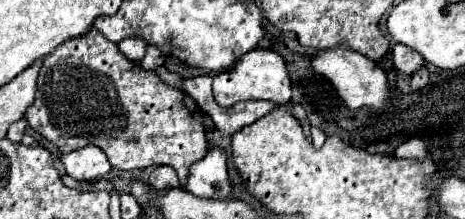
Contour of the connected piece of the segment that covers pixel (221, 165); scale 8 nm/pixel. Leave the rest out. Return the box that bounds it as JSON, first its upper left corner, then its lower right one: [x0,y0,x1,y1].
[187,147,233,199]

